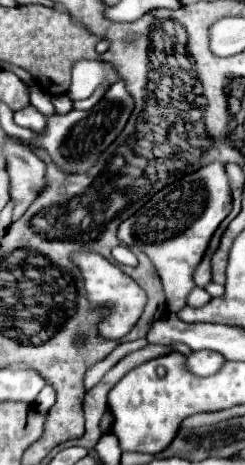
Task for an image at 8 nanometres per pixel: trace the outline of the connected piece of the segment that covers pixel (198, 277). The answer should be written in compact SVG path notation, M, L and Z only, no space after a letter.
M219 232L215 234L215 240L213 240L213 244L211 244L211 248L207 250L207 254L205 254L205 258L201 260L201 264L195 268L195 272L193 272L193 282L197 284L197 286L207 286L209 282L211 282L211 266L209 266L209 260L211 260L211 254L215 252L215 244L217 244L217 236L219 236Z

